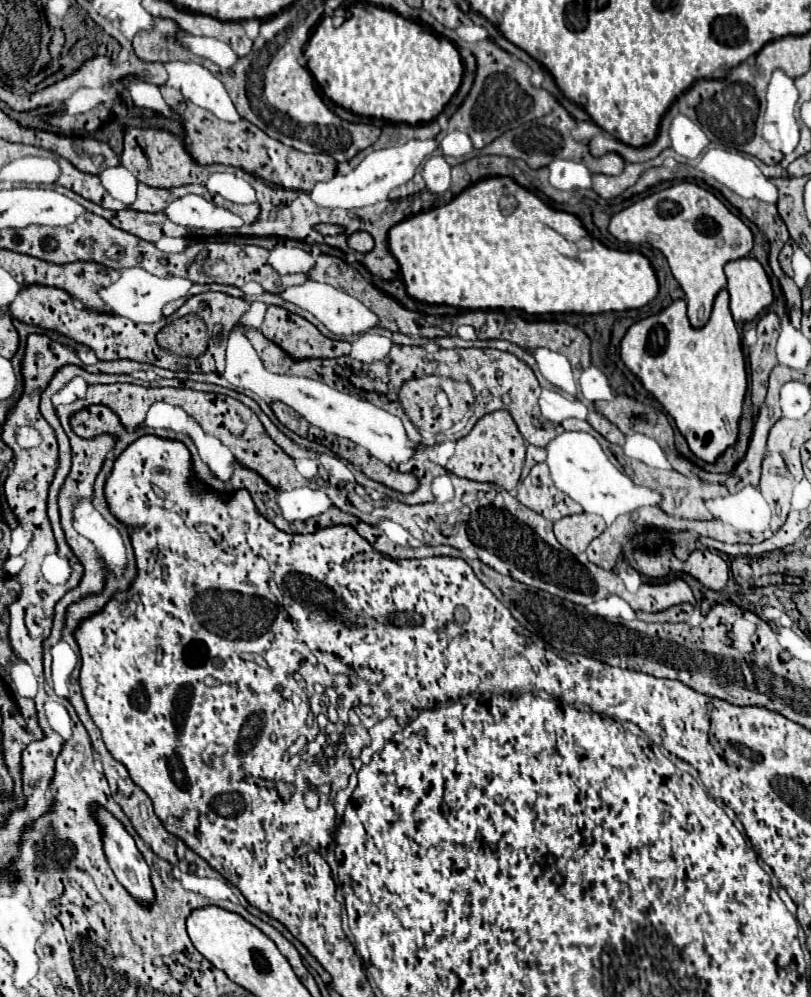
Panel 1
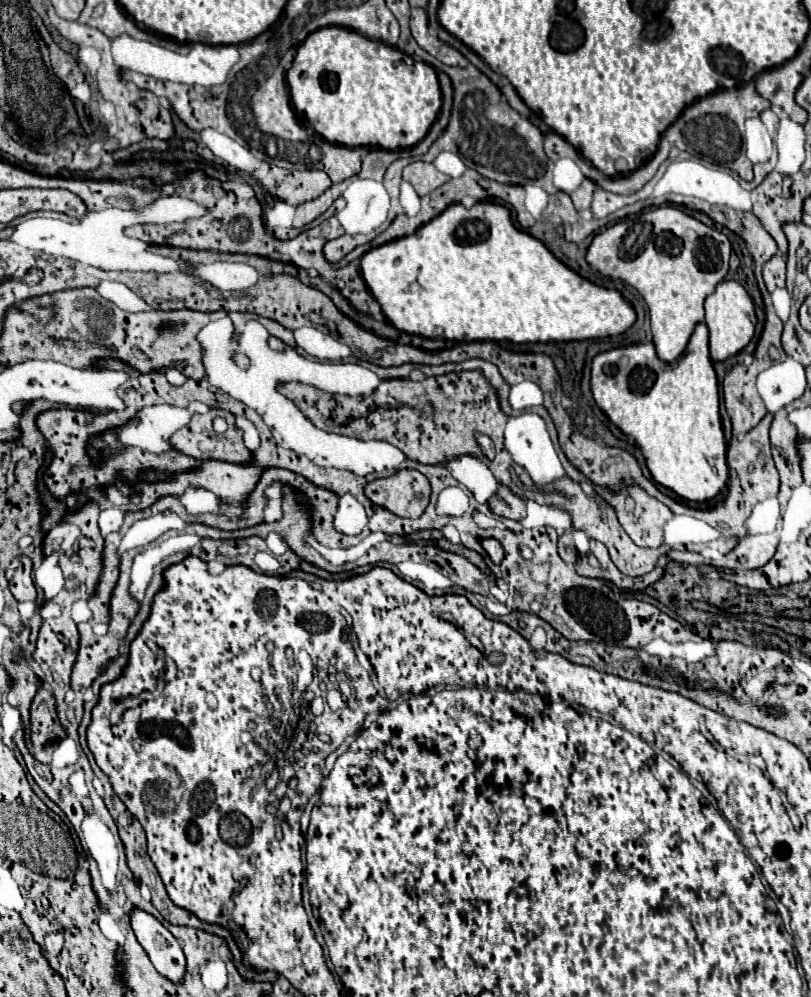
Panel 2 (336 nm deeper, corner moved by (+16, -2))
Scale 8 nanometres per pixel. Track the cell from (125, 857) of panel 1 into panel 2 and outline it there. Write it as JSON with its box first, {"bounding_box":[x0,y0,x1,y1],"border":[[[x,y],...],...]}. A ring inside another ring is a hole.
{"bounding_box":[130,907,184,981],"border":[[[134,907],[130,921],[136,939],[148,953],[154,967],[168,979],[180,981],[184,975],[184,953],[174,935],[150,913]]]}

